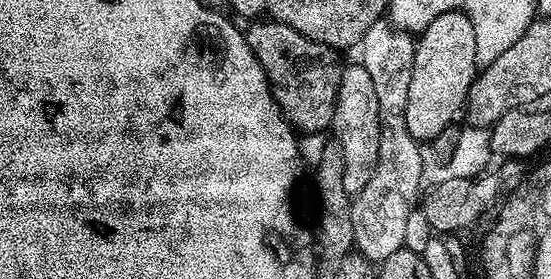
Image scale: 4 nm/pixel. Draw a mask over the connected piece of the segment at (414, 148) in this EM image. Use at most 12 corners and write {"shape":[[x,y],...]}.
{"shape":[[374,22],[358,46],[378,95],[380,154],[352,197],[355,248],[405,248],[422,197],[406,91],[413,34]]}

